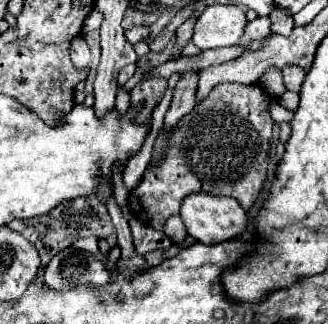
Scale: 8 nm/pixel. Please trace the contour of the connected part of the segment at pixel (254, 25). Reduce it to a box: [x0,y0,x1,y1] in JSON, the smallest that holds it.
[239,17,271,45]

